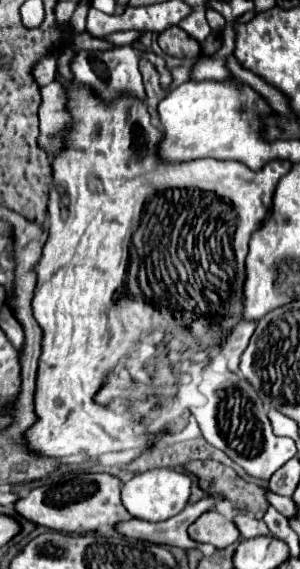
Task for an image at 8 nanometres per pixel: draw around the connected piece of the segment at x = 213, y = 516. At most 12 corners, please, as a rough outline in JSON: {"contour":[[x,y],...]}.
{"contour":[[216,510],[192,522],[200,544],[226,548],[240,538],[236,524]]}

